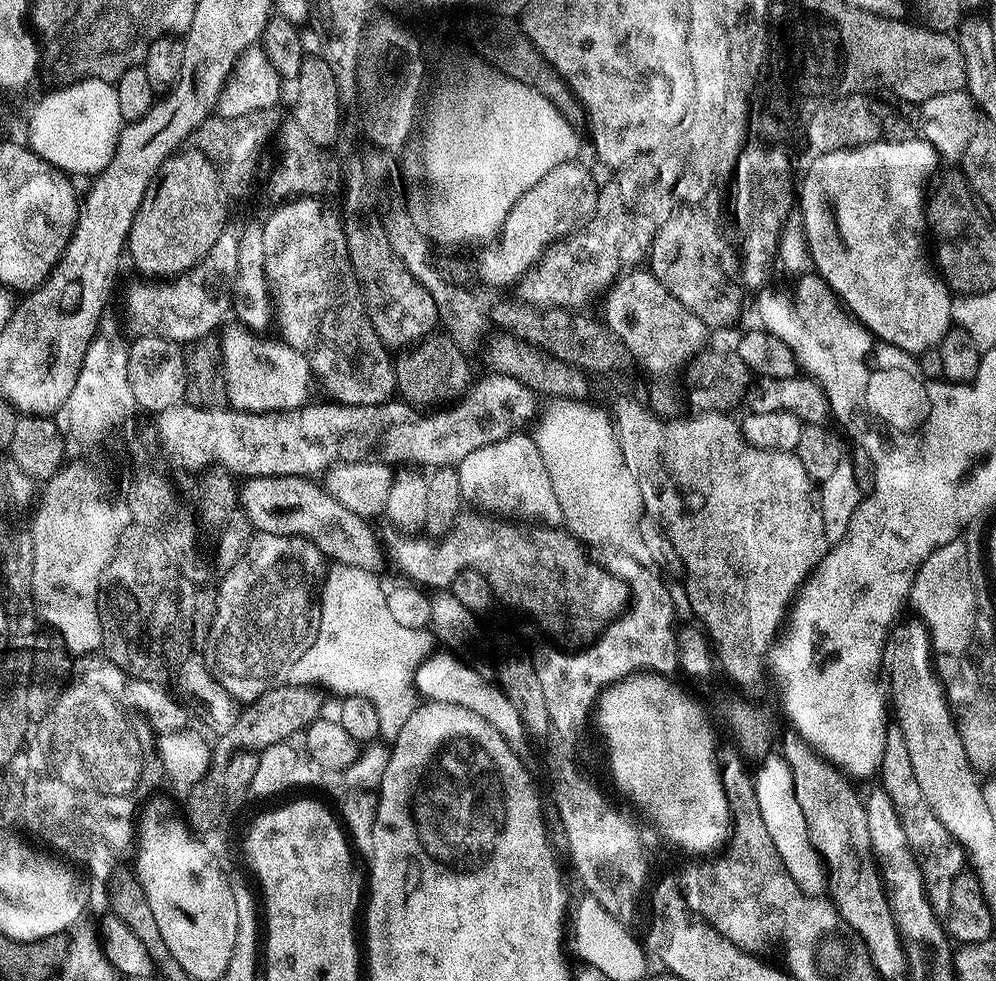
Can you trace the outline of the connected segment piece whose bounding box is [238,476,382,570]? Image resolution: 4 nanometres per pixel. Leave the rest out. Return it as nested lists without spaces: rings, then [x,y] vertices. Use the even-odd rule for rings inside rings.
[[[253,476],[239,485],[238,504],[257,533],[303,536],[305,541],[318,542],[325,557],[338,564],[369,570],[376,570],[380,564],[382,544],[376,541],[376,532],[368,525],[371,523],[346,510],[346,506],[339,504],[311,479],[303,476]]]

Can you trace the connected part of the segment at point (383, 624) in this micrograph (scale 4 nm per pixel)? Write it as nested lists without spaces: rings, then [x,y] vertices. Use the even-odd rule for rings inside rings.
[[[389,605],[385,606],[384,614],[336,614],[332,620],[334,630],[330,630],[326,622],[330,622],[326,616],[318,616],[312,648],[306,650],[298,662],[294,662],[287,679],[293,685],[325,684],[333,688],[340,698],[370,698],[378,710],[381,737],[385,741],[395,742],[418,707],[418,688],[414,681],[422,665],[433,655],[433,633],[398,626],[398,622],[394,622],[394,614],[390,614]]]

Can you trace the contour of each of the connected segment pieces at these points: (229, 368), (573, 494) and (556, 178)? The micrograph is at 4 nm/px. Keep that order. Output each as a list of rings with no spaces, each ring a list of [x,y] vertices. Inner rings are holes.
[[[239,322],[225,323],[218,339],[224,359],[224,385],[228,404],[235,411],[279,414],[295,412],[309,403],[308,395],[312,392],[312,384],[314,388],[314,377],[307,356],[295,352],[289,344],[279,339],[264,340],[268,338]]]
[[[561,399],[552,408],[552,413],[548,416],[548,421],[541,426],[537,432],[534,432],[534,439],[538,450],[542,454],[542,462],[546,462],[546,470],[550,470],[550,482],[554,482],[554,494],[558,494],[558,502],[562,502],[562,514],[564,515],[563,523],[566,525],[567,531],[575,534],[581,541],[594,540],[600,544],[609,544],[609,549],[625,552],[630,558],[634,558],[634,562],[638,562],[642,566],[650,569],[656,568],[654,558],[650,556],[650,549],[646,546],[645,539],[642,538],[642,526],[640,525],[646,519],[644,511],[644,503],[642,502],[642,494],[638,490],[638,482],[633,474],[628,459],[624,456],[624,447],[620,444],[620,437],[616,430],[613,417],[608,416],[600,408],[595,408],[592,402],[574,401],[572,399]]]
[[[569,162],[553,169],[538,186],[534,186],[529,192],[512,208],[506,218],[504,227],[498,233],[495,241],[496,252],[484,252],[480,256],[480,268],[478,264],[478,280],[484,284],[489,284],[492,288],[508,288],[519,285],[528,272],[539,264],[545,252],[553,247],[557,242],[569,237],[577,231],[585,222],[592,219],[596,211],[596,197],[598,195],[598,180],[592,177],[592,172],[588,168],[583,168],[580,162]]]

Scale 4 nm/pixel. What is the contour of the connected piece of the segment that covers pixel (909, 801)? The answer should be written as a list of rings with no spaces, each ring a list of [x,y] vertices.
[[[897,726],[889,727],[886,734],[886,750],[882,754],[878,780],[886,794],[890,794],[890,802],[894,802],[898,818],[902,818],[902,830],[906,830],[906,842],[910,842],[912,852],[922,870],[930,906],[937,916],[947,917],[950,910],[950,892],[954,890],[954,882],[966,868],[966,853],[962,845],[952,837],[950,830],[946,830],[946,826],[936,817],[934,810],[930,810],[926,798],[922,798],[918,778],[914,778],[914,766],[910,766],[906,738],[902,738],[902,730]]]

